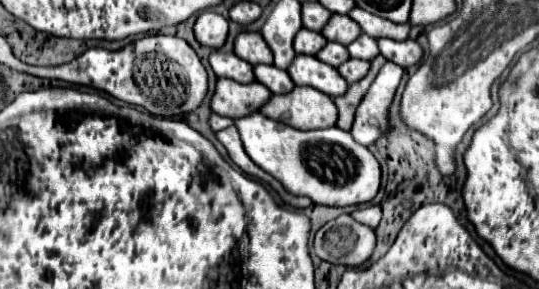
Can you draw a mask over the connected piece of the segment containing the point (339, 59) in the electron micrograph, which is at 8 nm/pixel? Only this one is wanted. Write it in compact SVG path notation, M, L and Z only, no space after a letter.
M327 43L317 57L319 57L323 63L329 63L331 67L339 67L339 65L345 63L351 55L349 55L349 51L347 51L345 45L341 45L341 43Z

